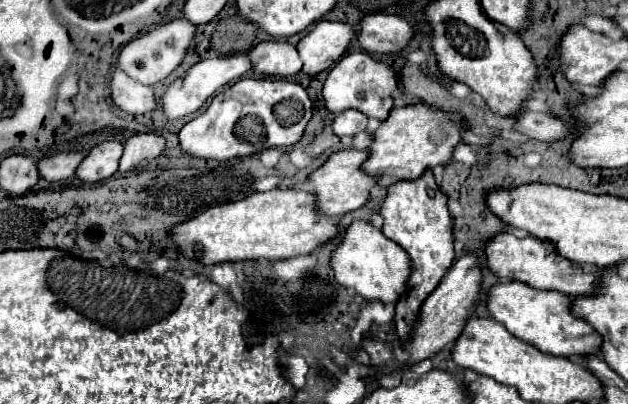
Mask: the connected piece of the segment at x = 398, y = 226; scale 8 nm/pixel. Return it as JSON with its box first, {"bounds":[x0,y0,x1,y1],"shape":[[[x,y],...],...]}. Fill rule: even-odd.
{"bounds":[380,171,454,341],"shape":[[[428,171],[416,181],[398,181],[388,187],[388,195],[382,203],[380,215],[384,217],[382,233],[396,241],[412,259],[412,275],[408,279],[408,291],[396,303],[396,335],[402,341],[410,339],[410,333],[418,321],[422,301],[438,287],[454,261],[454,231],[448,211],[448,197],[438,189],[434,175]]]}

